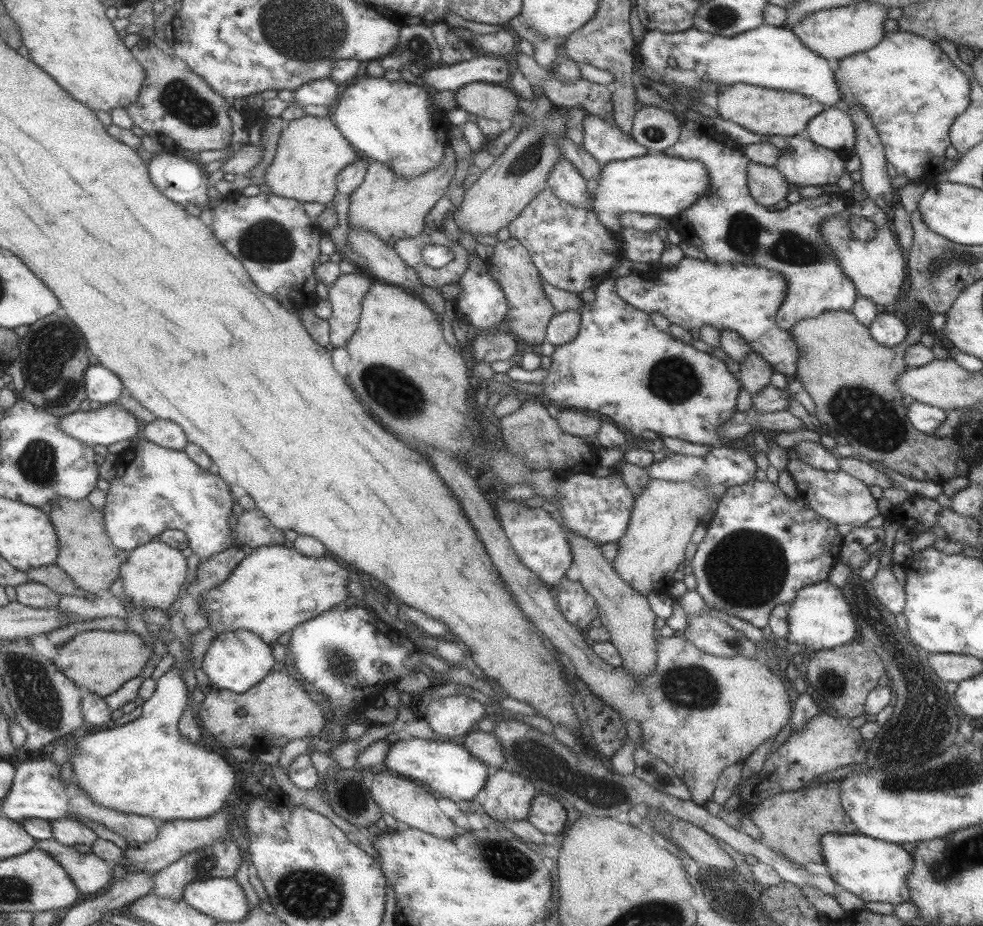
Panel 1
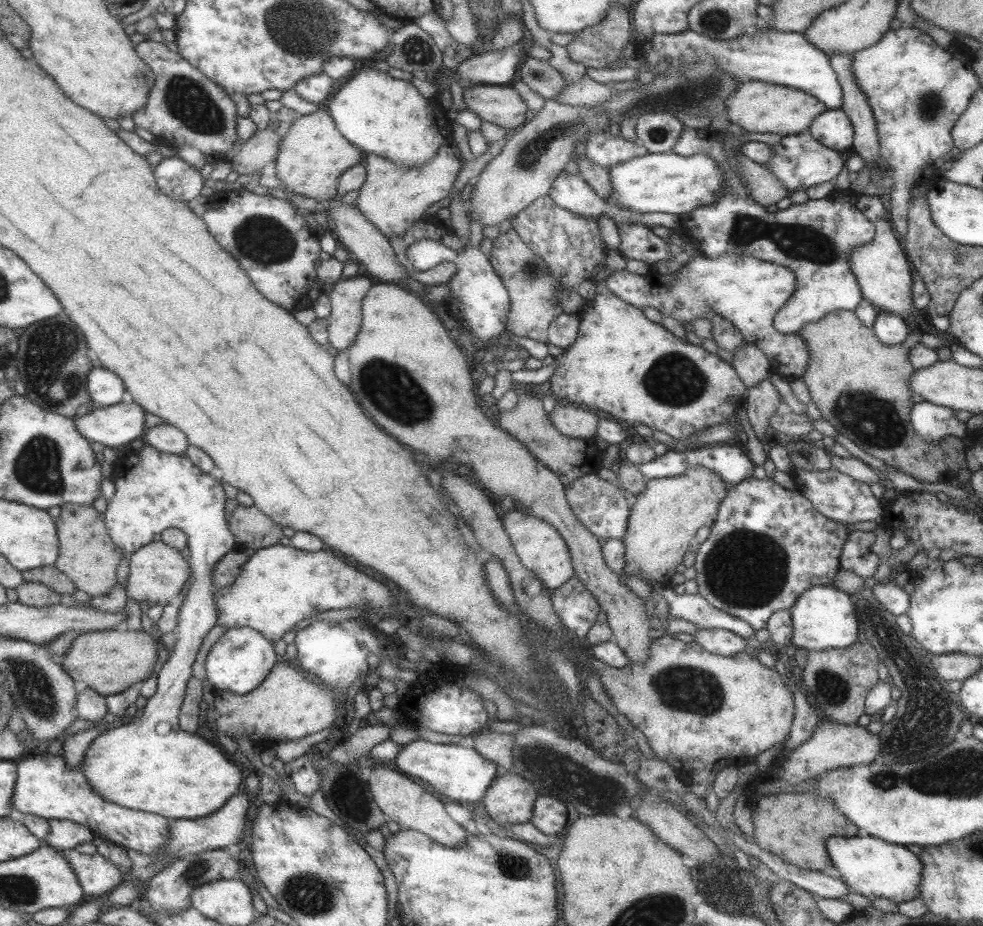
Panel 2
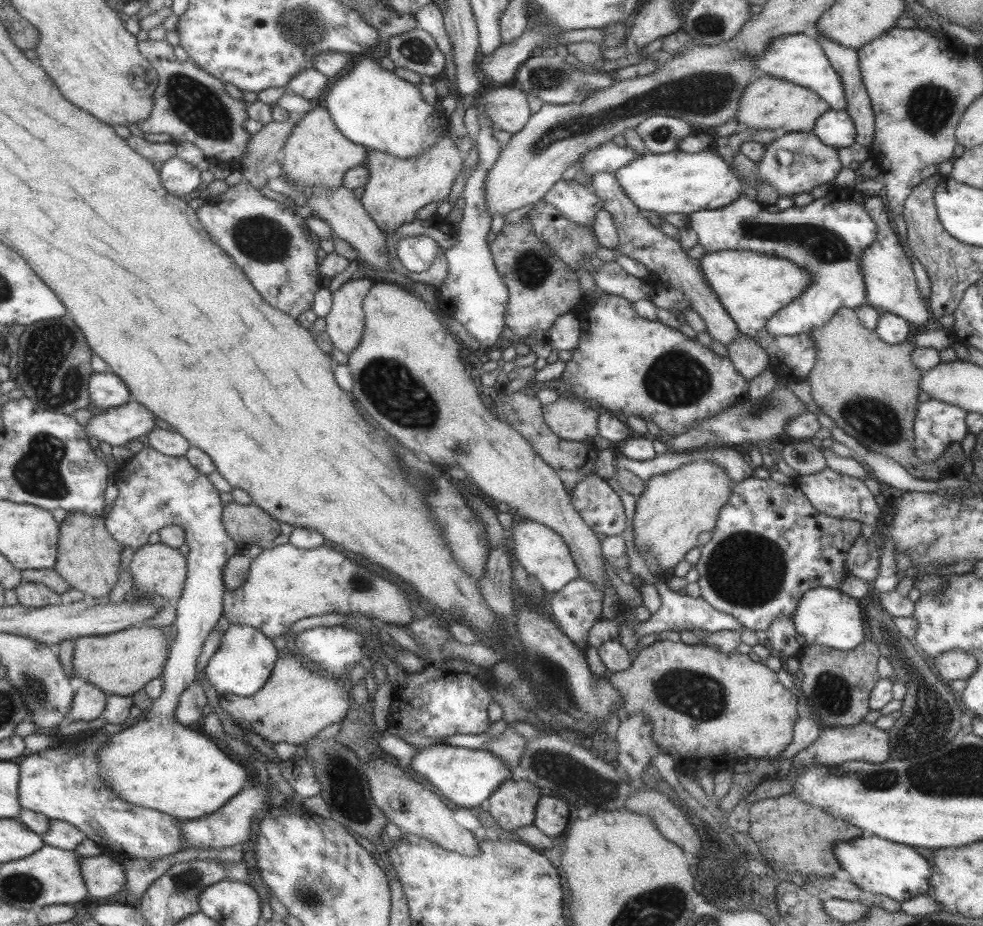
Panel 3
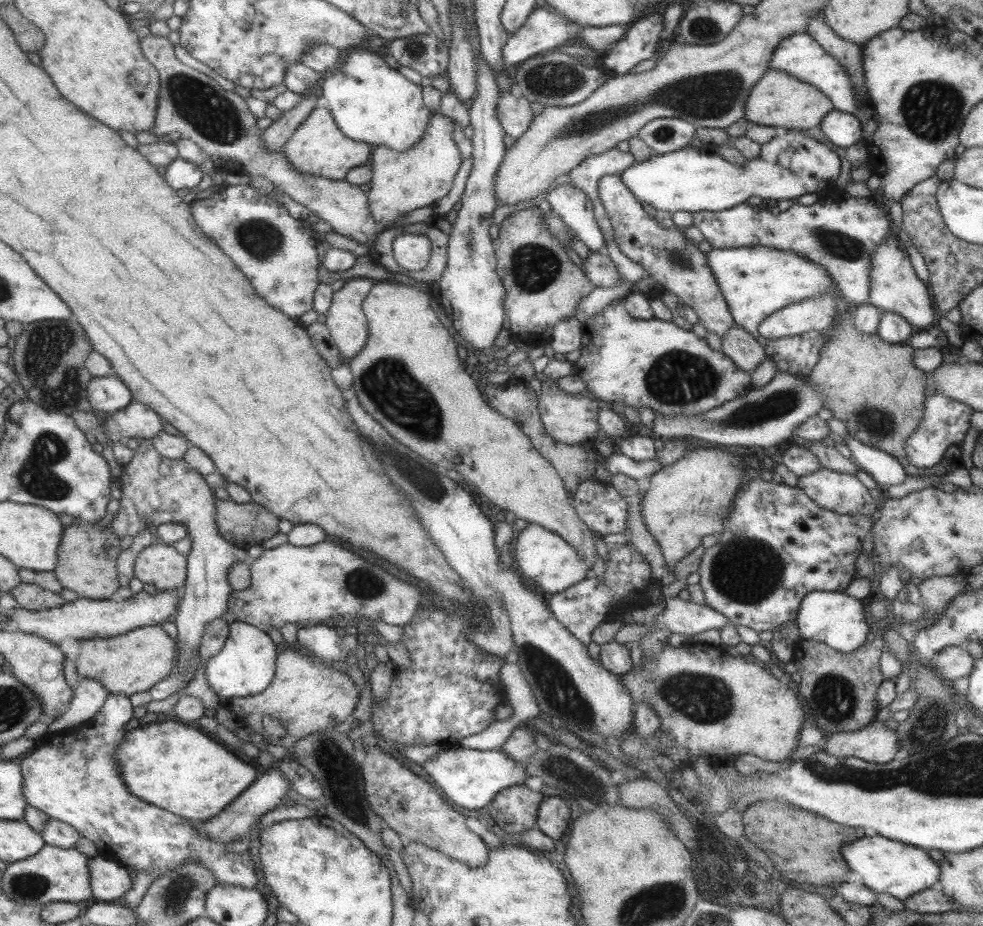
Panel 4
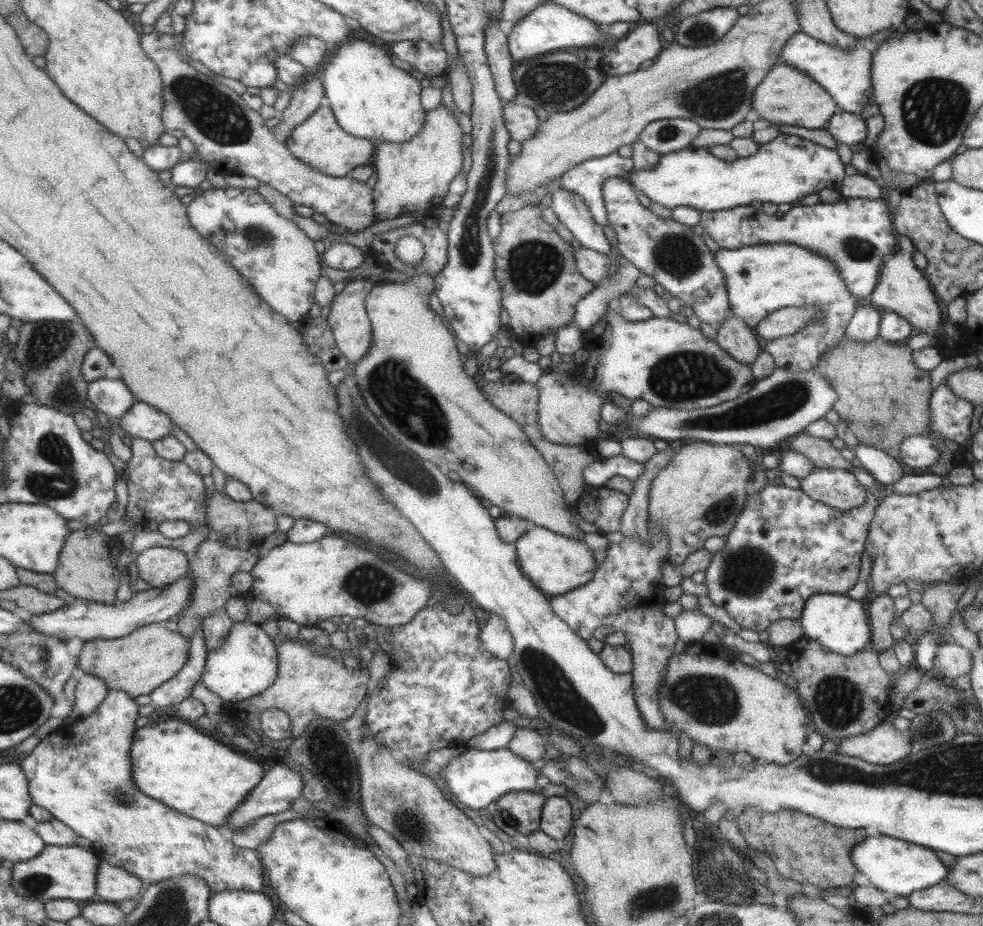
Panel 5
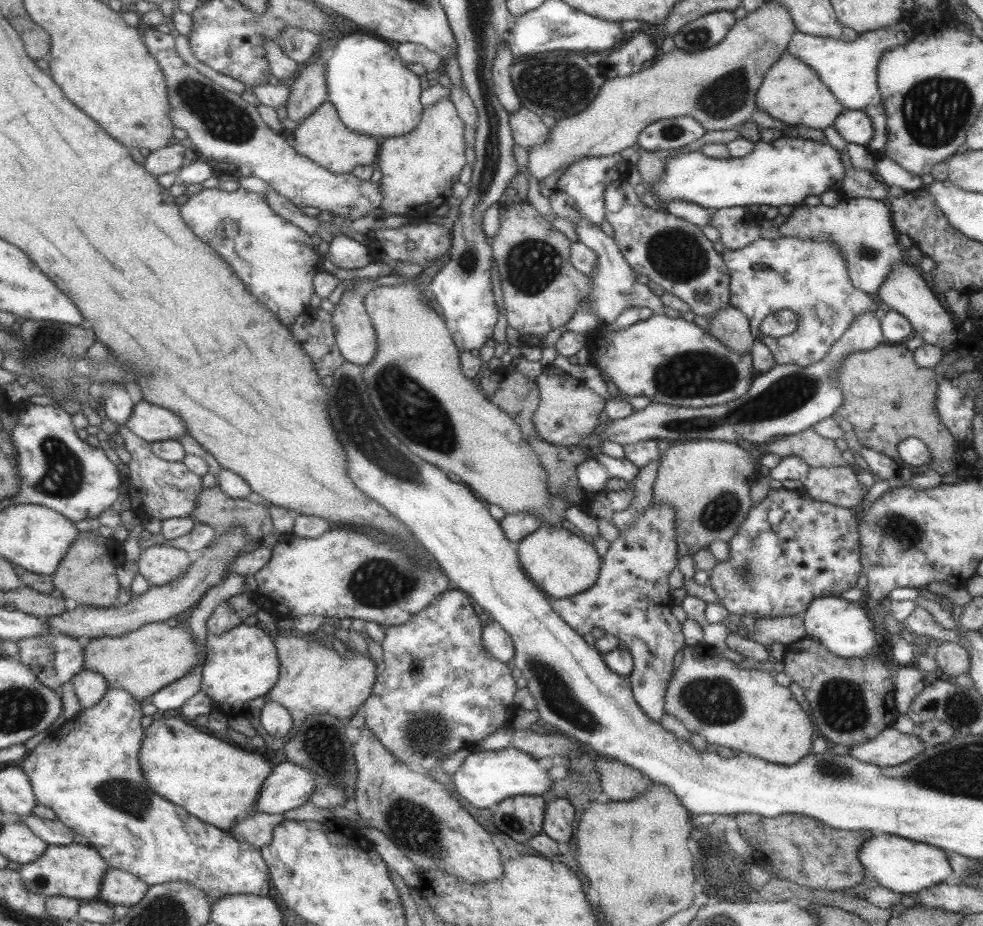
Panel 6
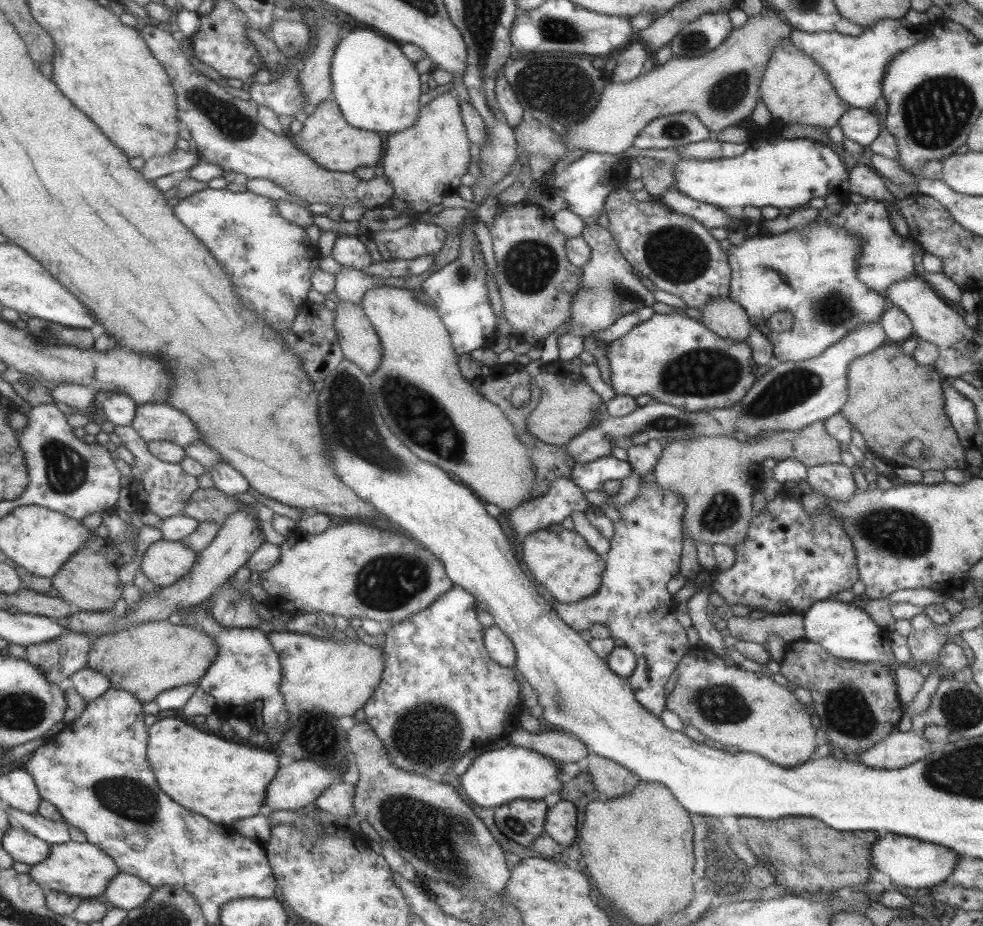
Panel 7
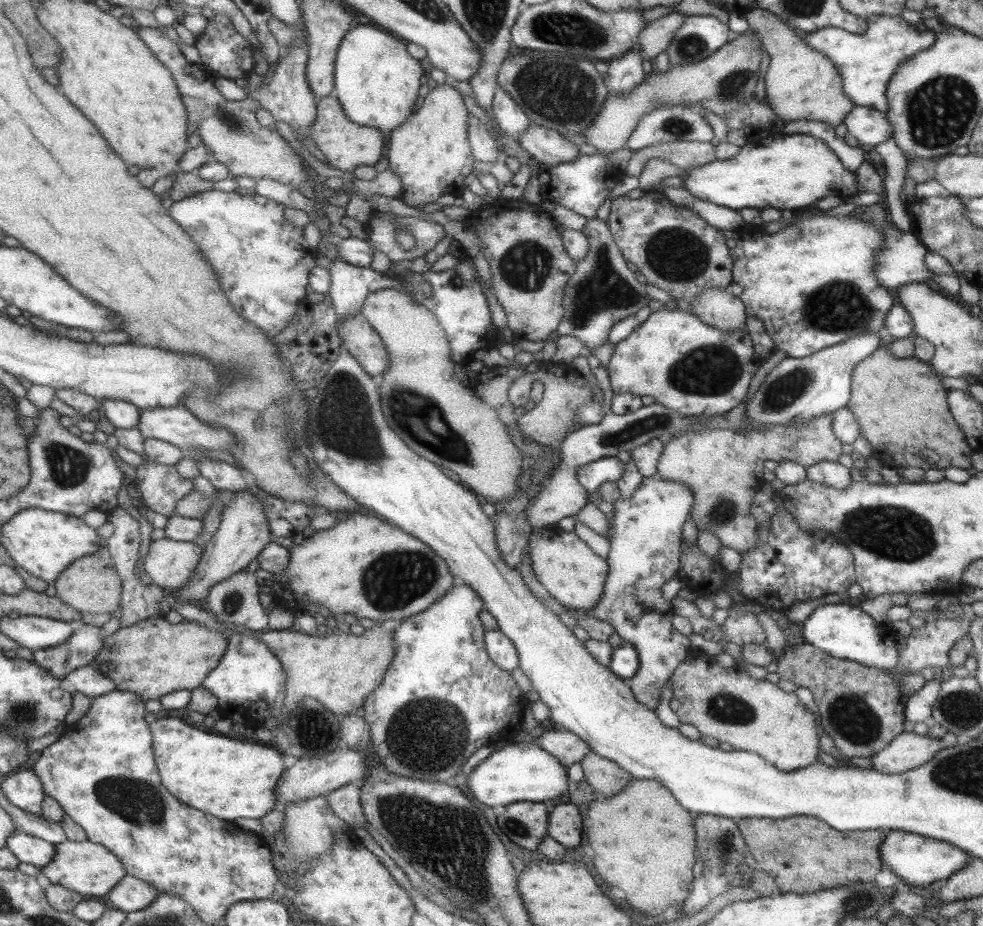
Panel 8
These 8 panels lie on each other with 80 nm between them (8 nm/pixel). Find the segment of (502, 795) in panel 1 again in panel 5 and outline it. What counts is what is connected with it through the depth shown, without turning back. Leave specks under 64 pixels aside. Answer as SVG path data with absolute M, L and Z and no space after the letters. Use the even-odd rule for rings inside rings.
M507 792L493 803L493 822L509 836L525 836L539 828L540 810L546 799L537 792Z

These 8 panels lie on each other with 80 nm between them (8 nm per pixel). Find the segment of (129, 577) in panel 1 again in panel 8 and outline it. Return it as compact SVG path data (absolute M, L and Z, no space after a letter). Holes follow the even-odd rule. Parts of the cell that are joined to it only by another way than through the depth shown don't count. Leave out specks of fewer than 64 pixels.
M169 537L157 539L150 543L148 555L143 560L144 570L152 579L151 584L159 585L167 590L185 586L188 580L196 574L196 568L201 562L203 547L193 541L171 540Z

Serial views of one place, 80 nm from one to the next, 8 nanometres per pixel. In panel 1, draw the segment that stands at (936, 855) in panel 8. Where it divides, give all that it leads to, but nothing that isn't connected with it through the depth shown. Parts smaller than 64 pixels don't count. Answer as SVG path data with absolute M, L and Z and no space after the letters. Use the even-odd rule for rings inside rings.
M825 832L819 839L822 862L839 889L845 889L866 902L899 904L909 900L904 878L912 867L910 854L900 845L877 840L861 833Z

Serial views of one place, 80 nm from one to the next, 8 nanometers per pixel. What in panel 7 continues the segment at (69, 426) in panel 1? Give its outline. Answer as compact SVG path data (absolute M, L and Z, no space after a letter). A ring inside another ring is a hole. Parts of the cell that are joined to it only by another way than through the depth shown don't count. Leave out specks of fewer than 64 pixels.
M165 402L138 405L136 417L130 425L146 441L171 441L186 447L201 440L191 418Z

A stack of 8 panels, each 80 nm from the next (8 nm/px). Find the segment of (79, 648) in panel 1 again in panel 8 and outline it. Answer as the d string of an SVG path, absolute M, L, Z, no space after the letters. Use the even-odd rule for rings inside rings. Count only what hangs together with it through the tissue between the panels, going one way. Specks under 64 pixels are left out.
M153 616L142 620L137 624L125 627L121 626L112 635L104 638L104 647L93 665L101 670L101 673L109 676L121 691L130 691L141 700L159 700L177 690L191 690L200 688L220 663L220 658L225 654L227 636L224 633L215 632L214 629L205 628L204 625L189 621L189 623L171 624L163 616Z

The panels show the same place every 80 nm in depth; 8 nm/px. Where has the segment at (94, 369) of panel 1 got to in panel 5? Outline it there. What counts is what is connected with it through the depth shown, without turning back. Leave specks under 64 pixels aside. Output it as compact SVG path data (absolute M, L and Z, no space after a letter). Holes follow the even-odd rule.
M106 377L88 383L88 398L92 408L105 413L112 422L125 416L137 401L123 379Z

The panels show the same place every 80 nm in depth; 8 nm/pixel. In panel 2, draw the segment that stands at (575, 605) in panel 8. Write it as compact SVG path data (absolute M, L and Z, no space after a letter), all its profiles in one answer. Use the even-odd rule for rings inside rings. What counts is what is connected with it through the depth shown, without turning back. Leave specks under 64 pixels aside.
M512 507L503 514L502 527L508 534L513 550L520 563L533 572L545 590L560 587L574 573L570 554L561 535L545 520L527 513L521 508Z

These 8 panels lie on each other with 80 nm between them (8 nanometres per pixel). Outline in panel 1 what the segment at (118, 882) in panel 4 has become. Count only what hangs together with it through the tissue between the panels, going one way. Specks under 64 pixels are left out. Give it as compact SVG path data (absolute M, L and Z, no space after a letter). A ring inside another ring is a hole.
M55 838L37 840L36 847L58 860L69 876L72 876L77 888L85 894L105 890L109 882L119 874L119 870L107 860L93 853L81 854L73 846L63 844Z

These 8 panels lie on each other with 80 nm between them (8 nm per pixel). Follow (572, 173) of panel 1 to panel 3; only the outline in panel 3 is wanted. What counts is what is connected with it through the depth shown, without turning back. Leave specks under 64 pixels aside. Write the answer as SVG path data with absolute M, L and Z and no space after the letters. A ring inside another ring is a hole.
M558 179L543 196L543 200L561 212L561 216L571 224L585 228L593 228L595 215L602 210L598 196L578 179Z

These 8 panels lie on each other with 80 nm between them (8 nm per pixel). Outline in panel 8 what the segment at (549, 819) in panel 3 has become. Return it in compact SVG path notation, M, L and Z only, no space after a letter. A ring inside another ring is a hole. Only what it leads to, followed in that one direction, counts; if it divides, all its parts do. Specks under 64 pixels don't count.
M571 802L569 803L554 803L554 807L551 812L548 812L548 823L546 828L546 835L550 836L555 842L561 844L568 849L578 849L579 841L581 840L581 817L579 817L579 811L577 807Z

